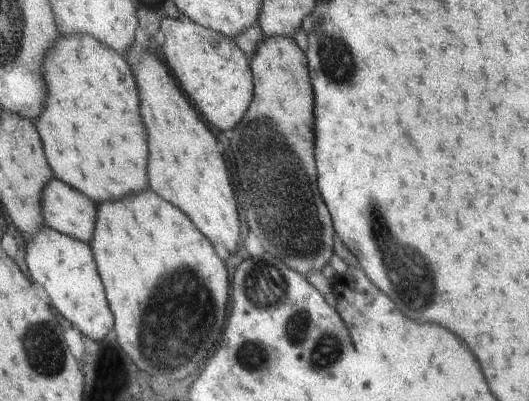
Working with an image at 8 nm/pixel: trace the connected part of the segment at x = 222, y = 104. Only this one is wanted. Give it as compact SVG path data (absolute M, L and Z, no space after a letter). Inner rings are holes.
M162 18L156 38L158 44L160 42L164 44L162 52L166 56L166 65L172 70L173 76L180 81L180 86L183 86L188 98L192 98L192 104L201 110L203 115L206 114L206 121L210 121L218 130L230 132L234 128L232 124L236 124L242 118L253 97L253 74L247 55L243 53L240 46L218 31L204 28L194 22L182 22L171 18Z

